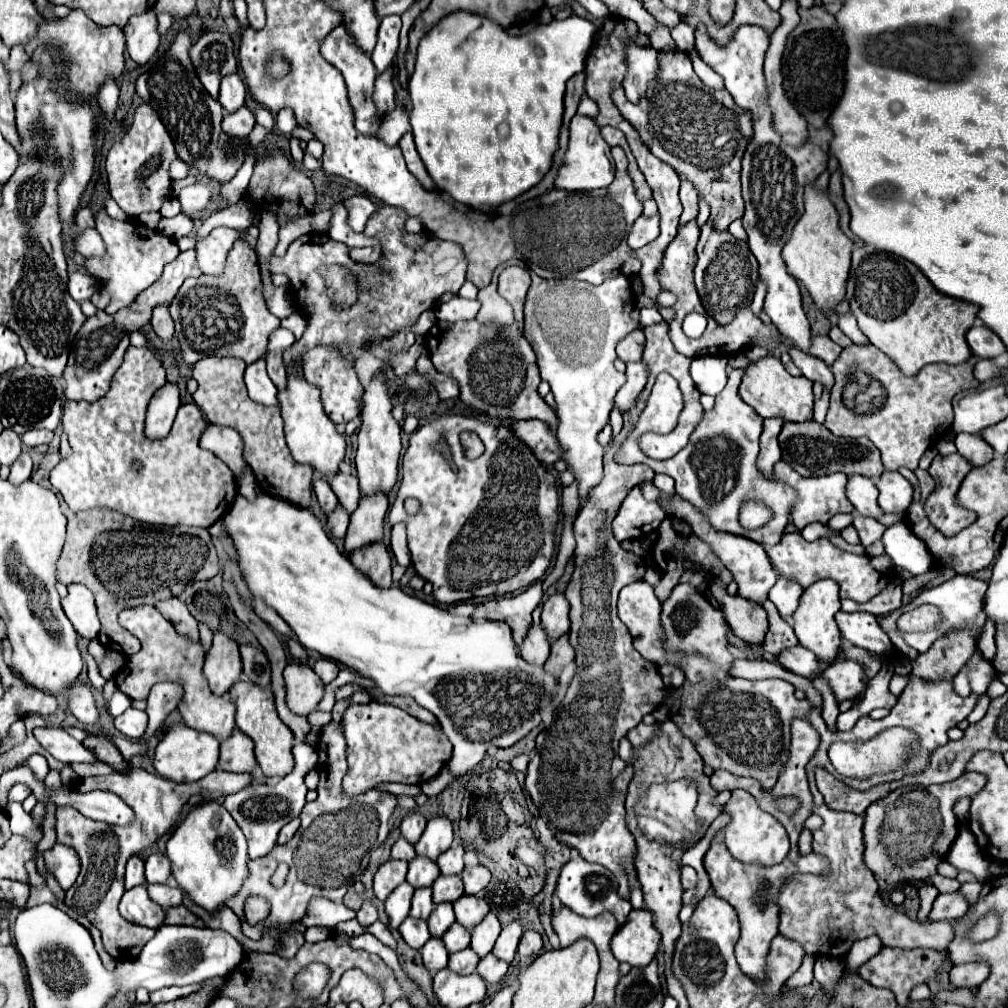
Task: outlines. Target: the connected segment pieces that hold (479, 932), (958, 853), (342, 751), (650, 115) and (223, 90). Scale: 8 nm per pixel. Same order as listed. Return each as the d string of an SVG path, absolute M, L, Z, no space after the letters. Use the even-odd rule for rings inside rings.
M490 911L474 929L472 929L472 943L470 947L478 953L478 957L484 957L492 951L496 937L500 935L500 921L498 917Z
M962 827L946 861L958 869L958 873L972 873L976 881L984 881L988 877L990 861L980 853L980 847L976 845L976 839L972 837L972 831L968 827Z
M328 723L322 729L320 741L318 741L318 773L320 773L320 783L318 783L318 799L314 803L306 803L300 814L301 825L298 829L298 835L286 843L286 857L284 853L274 847L270 855L248 861L248 877L242 883L242 889L238 891L236 897L228 899L226 905L240 917L242 923L242 933L248 939L258 941L264 937L264 931L282 925L282 923L294 923L300 921L308 913L308 903L312 897L326 897L330 901L342 901L342 893L326 893L326 889L342 889L352 885L352 877L360 869L360 861L364 853L372 849L378 837L378 811L374 809L376 799L380 797L378 791L366 791L358 797L350 797L342 789L342 779L348 773L348 761L346 761L346 741L342 737L342 731L338 725ZM308 825L308 827L306 827ZM346 827L346 829L342 829ZM346 831L346 833L344 833ZM286 859L290 865L290 873L286 877L286 883L282 887L274 887L270 883L270 877L274 875L278 863ZM250 895L262 895L270 901L272 913L264 925L250 927L244 921L242 905L244 899Z
M660 53L660 77L642 103L630 103L620 89L614 91L614 103L626 121L636 127L648 149L666 161L680 177L694 183L700 197L710 205L714 229L728 225L744 215L740 193L740 161L752 141L752 115L738 107L726 89L712 89L694 73L688 53Z
M230 73L228 77L222 79L220 85L220 103L226 111L236 111L244 105L246 99L246 85L240 79L238 73Z

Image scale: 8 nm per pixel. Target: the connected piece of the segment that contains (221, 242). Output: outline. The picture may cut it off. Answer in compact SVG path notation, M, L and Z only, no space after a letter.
M216 227L210 231L208 237L196 243L198 265L200 271L206 275L220 275L224 269L226 253L232 249L232 243L240 237L238 229L230 227Z

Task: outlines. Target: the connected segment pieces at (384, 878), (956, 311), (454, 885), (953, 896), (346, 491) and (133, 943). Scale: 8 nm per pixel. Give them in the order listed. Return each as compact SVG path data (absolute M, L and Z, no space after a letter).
M390 859L384 865L380 865L380 869L374 875L374 895L384 901L400 883L406 881L406 871L408 871L406 861Z
M874 251L862 257L850 269L850 277L846 285L846 299L850 303L852 315L858 321L860 331L870 339L872 345L884 351L900 367L904 375L916 375L928 363L958 365L958 363L964 363L972 355L966 343L966 333L976 319L978 305L938 293L938 289L922 275L922 271L914 263L902 257L896 257L886 251Z
M440 875L434 881L432 889L434 889L434 903L444 903L444 901L454 903L464 893L464 883L460 875Z
M962 891L942 893L936 897L934 907L930 911L930 921L944 921L944 919L960 919L968 911L968 899Z
M336 473L336 477L328 479L332 491L336 493L340 505L352 513L358 507L358 499L360 499L360 489L358 489L358 477L354 475L346 475L346 473Z
M130 767L126 773L114 773L114 775L106 775L106 777L86 777L86 779L78 781L80 791L104 789L104 791L116 793L126 803L130 803L130 807L136 813L136 821L128 827L128 833L62 833L62 819L58 819L58 823L56 823L58 843L74 847L80 857L80 863L82 863L82 871L80 871L76 883L66 891L64 903L68 907L72 907L74 911L78 911L80 915L84 915L94 927L100 929L104 949L114 959L132 961L142 951L140 947L144 947L156 935L154 929L130 923L118 913L118 903L126 891L124 889L124 865L126 865L128 857L154 845L156 839L172 827L172 823L178 819L184 803L194 793L200 793L200 795L204 793L204 799L216 801L220 797L238 793L240 789L248 787L252 783L252 779L254 779L252 773L228 773L222 769L214 769L212 773L208 773L208 777L200 779L200 781L172 783L160 775L152 775L144 769Z

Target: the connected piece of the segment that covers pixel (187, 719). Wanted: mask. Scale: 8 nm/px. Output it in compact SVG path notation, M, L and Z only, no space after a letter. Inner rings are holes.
M138 605L132 609L124 609L120 613L120 625L128 629L132 635L136 635L142 643L142 649L128 657L128 663L118 671L116 685L122 693L126 693L130 699L146 699L148 689L156 685L158 681L172 681L182 685L184 695L178 705L178 711L184 719L184 723L192 729L212 733L220 739L228 737L232 733L234 725L234 713L236 705L232 705L232 699L228 693L214 695L208 687L208 681L202 673L204 663L204 647L200 641L192 641L190 637L184 637L182 633L176 633L174 625L166 621L152 605Z

